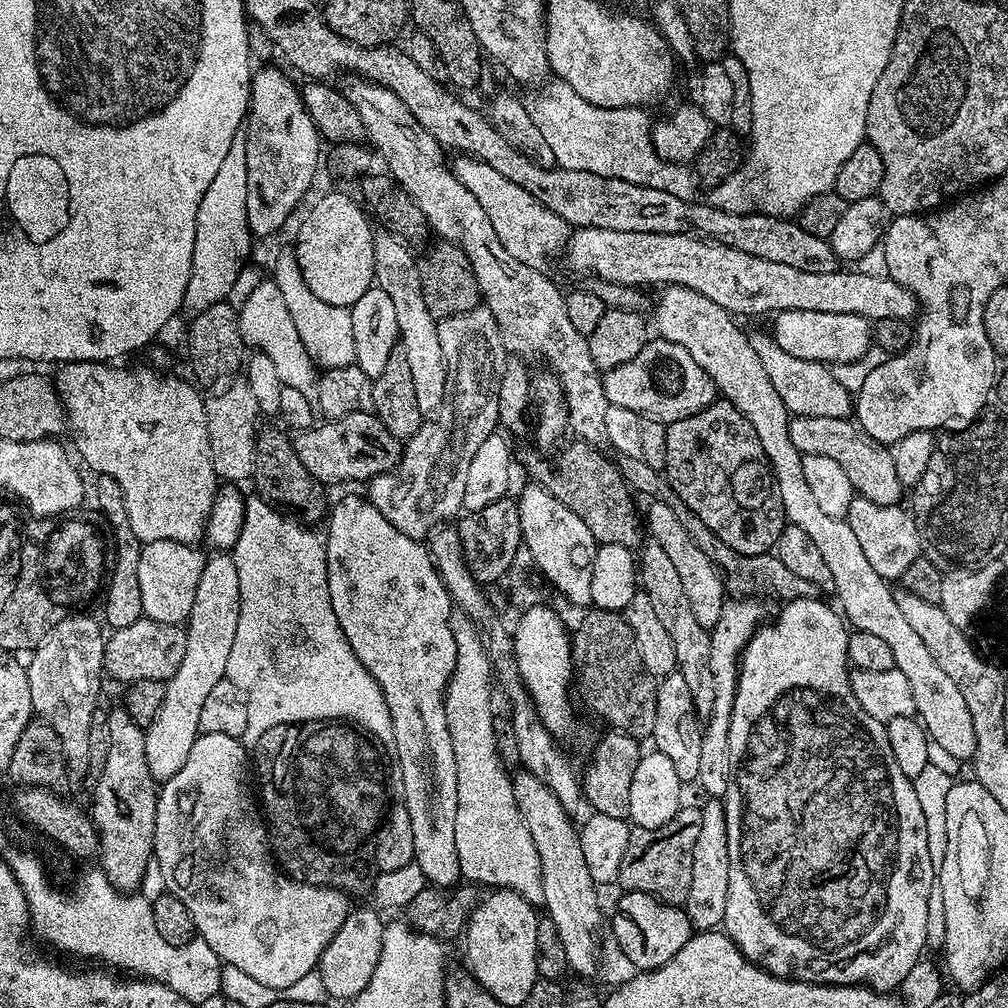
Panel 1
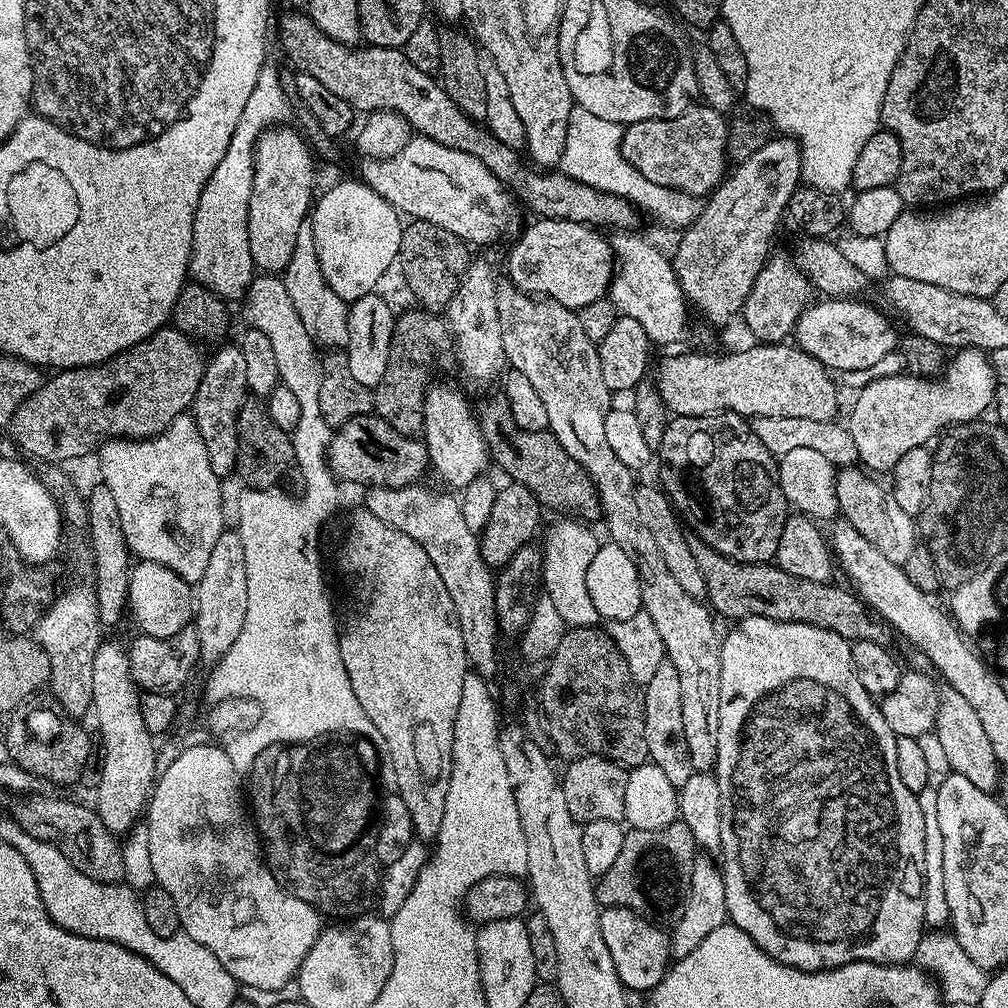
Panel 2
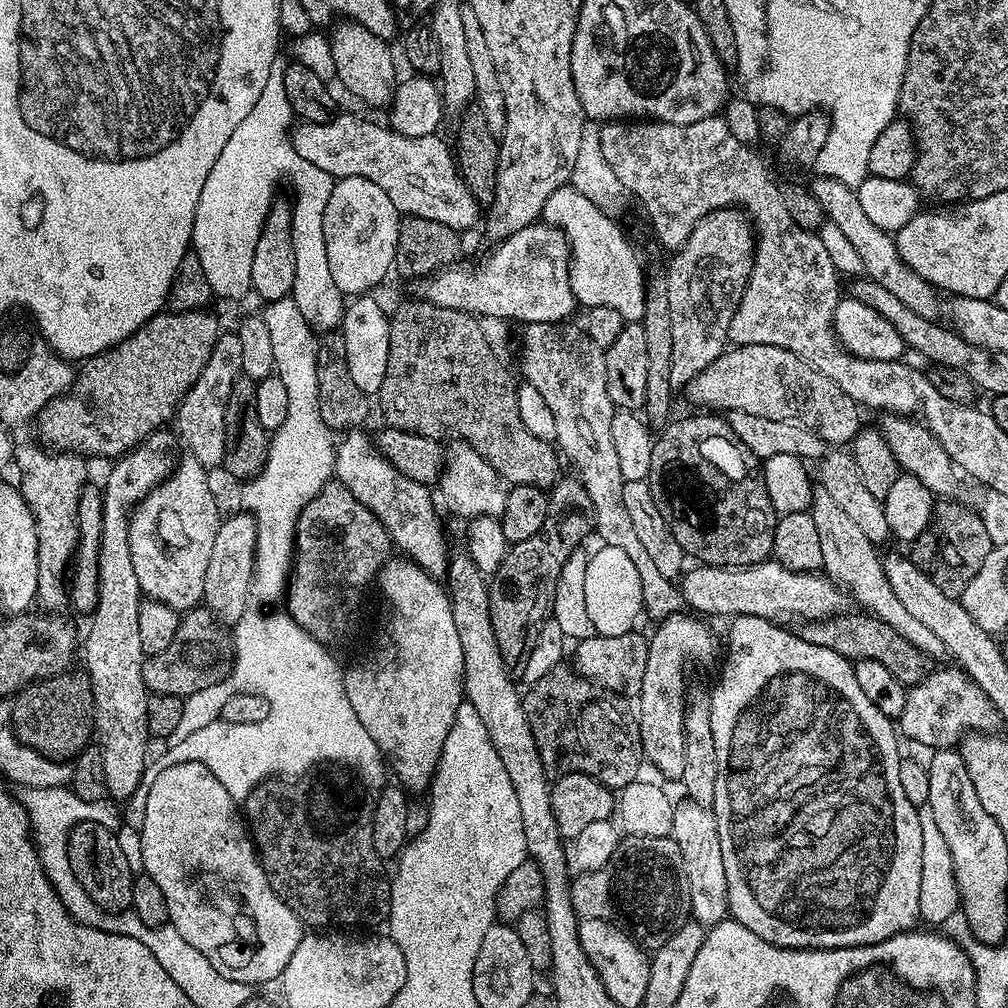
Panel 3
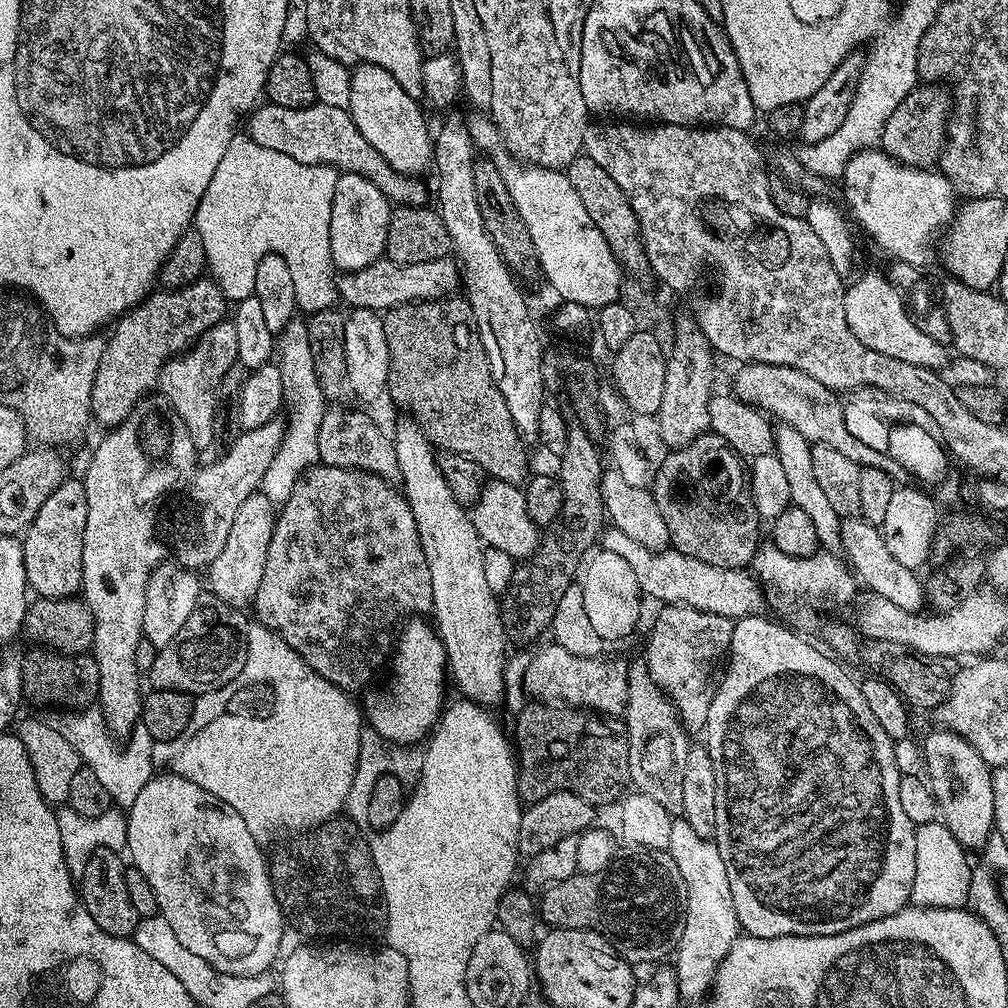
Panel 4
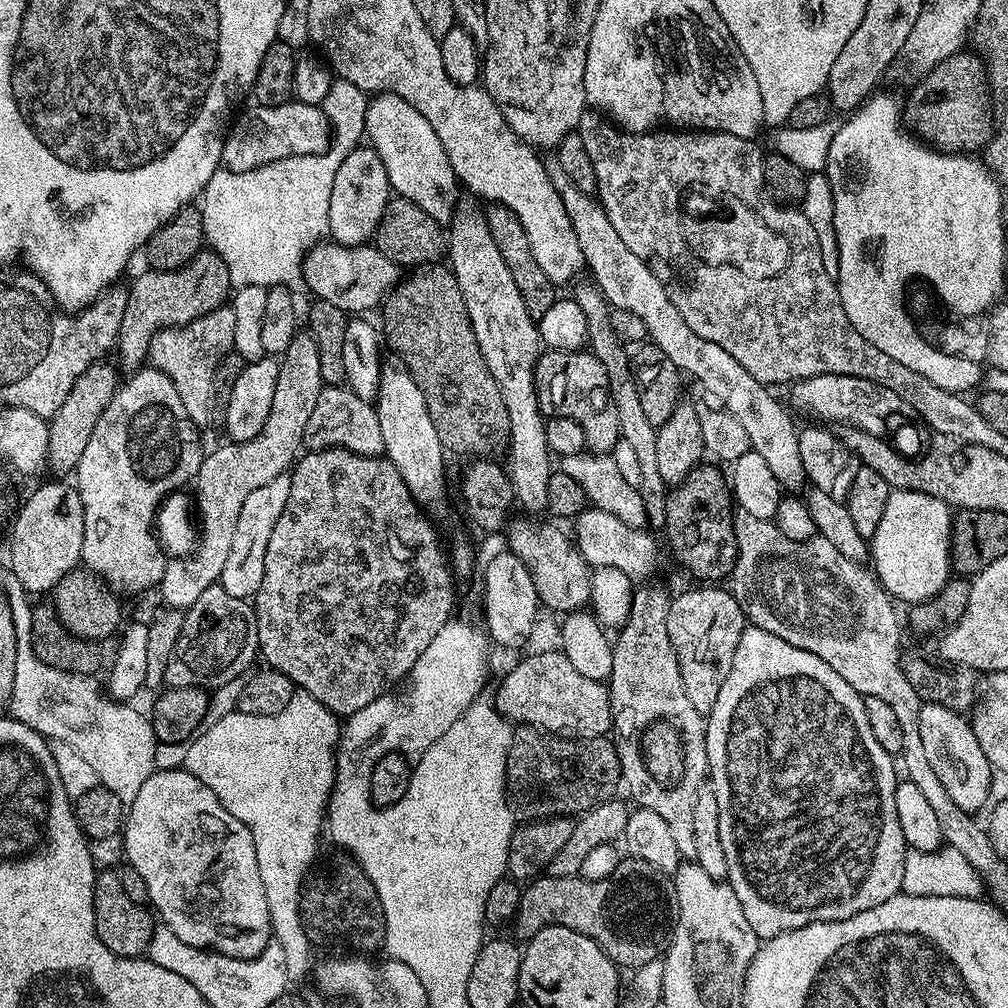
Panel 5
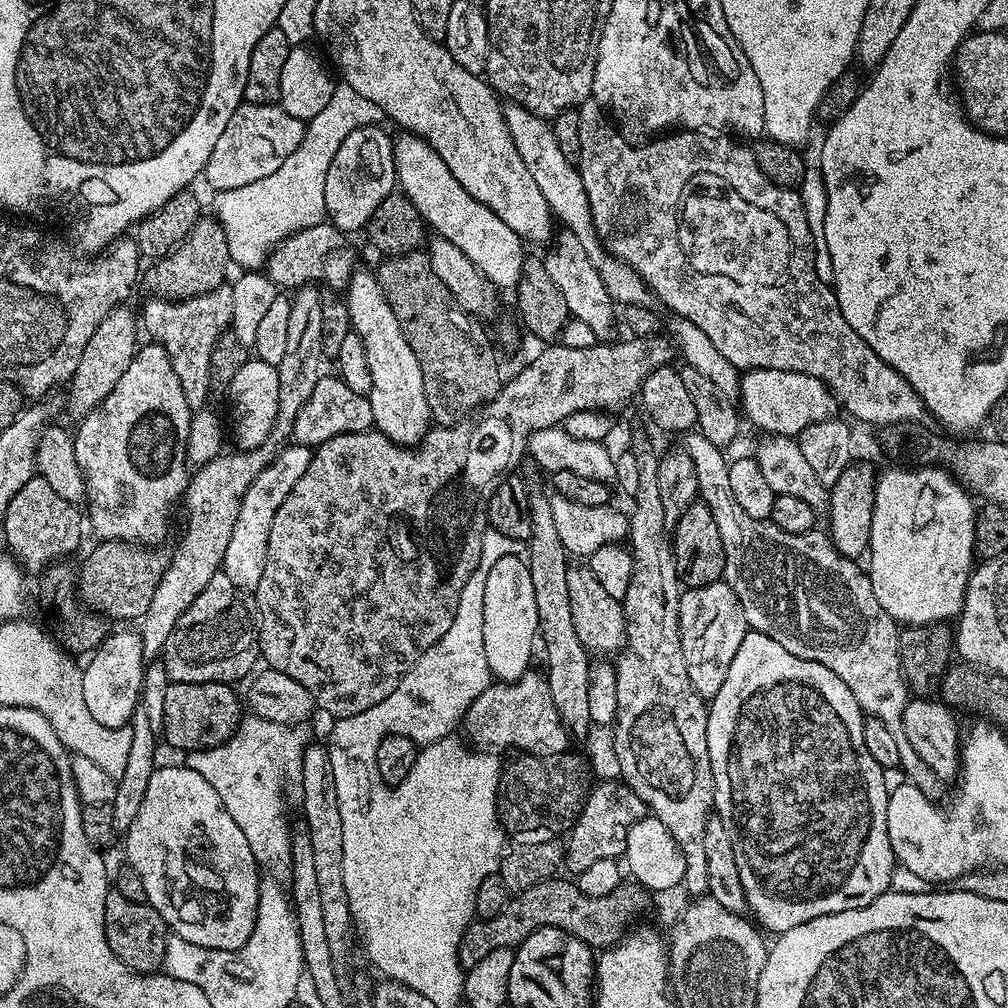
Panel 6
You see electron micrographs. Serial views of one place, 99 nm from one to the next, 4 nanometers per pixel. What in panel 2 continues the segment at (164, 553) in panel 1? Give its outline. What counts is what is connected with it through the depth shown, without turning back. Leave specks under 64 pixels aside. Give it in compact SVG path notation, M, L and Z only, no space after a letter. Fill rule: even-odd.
M149 560L139 561L128 574L128 606L139 631L145 636L170 638L194 620L194 592L174 570ZM137 567L137 568L136 568Z

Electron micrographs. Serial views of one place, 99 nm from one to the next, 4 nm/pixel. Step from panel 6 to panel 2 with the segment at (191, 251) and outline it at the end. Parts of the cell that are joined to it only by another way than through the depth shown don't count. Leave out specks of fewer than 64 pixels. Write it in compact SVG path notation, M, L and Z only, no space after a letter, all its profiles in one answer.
M165 326L150 338L130 346L117 356L111 356L101 364L91 364L85 368L66 368L49 375L44 385L30 394L18 406L12 416L10 431L16 444L24 452L29 452L36 460L49 460L60 464L63 460L76 460L109 438L126 440L149 440L159 432L164 432L174 422L174 418L185 415L191 409L202 382L206 363L205 353L200 353L201 345L187 332Z

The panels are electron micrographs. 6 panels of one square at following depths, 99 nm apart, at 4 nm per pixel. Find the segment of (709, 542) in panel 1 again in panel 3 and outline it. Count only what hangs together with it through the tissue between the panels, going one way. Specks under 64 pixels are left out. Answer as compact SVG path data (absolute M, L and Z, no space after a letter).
M857 613L848 616L837 614L826 621L817 621L809 627L810 631L803 633L803 638L811 644L826 646L854 662L882 662L886 670L890 670L890 674L894 674L894 678L898 678L898 682L906 686L922 683L930 671L929 657L918 650L918 646L906 642L906 638L902 638L902 634L898 634L898 630L894 630L889 623L882 622L871 614Z

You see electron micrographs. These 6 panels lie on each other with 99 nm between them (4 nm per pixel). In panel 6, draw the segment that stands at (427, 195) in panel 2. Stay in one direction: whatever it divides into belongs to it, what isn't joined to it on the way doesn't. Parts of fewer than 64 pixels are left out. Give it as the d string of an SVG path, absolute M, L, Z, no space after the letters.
M241 102L230 114L230 122L226 122L226 130L218 137L218 143L214 146L214 151L210 153L210 162L206 162L202 173L203 179L208 179L208 184L216 192L234 190L238 186L250 186L250 182L258 182L258 178L266 178L298 150L298 146L304 137L305 121L294 118L286 114L286 110L281 108L279 103L275 104L249 104Z

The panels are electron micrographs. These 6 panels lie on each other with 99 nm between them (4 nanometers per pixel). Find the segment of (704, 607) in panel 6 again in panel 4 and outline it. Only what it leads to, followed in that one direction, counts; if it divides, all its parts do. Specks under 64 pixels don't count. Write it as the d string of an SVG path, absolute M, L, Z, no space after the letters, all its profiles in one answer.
M669 604L659 610L648 636L648 673L672 699L685 728L696 734L708 722L710 702L714 702L718 687L718 673L732 647L733 621L722 614L696 610L685 604Z

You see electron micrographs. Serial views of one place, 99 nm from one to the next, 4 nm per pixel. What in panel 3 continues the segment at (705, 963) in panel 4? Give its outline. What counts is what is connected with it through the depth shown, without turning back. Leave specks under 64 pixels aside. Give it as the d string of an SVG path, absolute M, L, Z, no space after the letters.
M677 803L670 833L678 842L682 858L686 862L686 874L690 882L690 902L695 923L711 926L729 915L726 866L722 866L722 842L718 838L718 822L707 804Z

